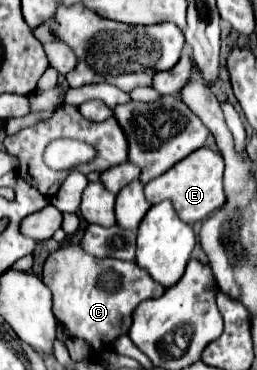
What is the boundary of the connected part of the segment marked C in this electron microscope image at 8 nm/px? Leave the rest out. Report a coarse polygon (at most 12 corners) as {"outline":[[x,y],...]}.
{"outline":[[79,244],[49,254],[53,312],[95,354],[165,288]]}

